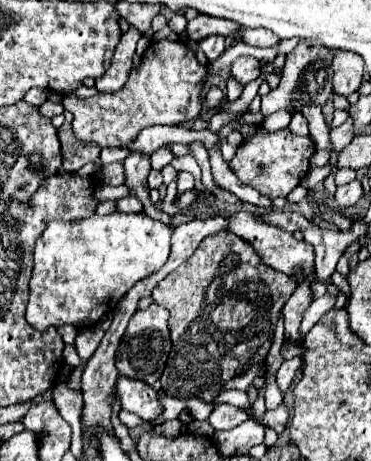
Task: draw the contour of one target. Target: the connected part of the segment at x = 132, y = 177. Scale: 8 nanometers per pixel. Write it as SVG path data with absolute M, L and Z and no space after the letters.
M131 150L131 154L125 158L125 176L127 176L127 186L135 192L137 200L141 204L151 204L149 202L149 188L147 188L147 174L151 170L149 164L149 154L139 154Z

